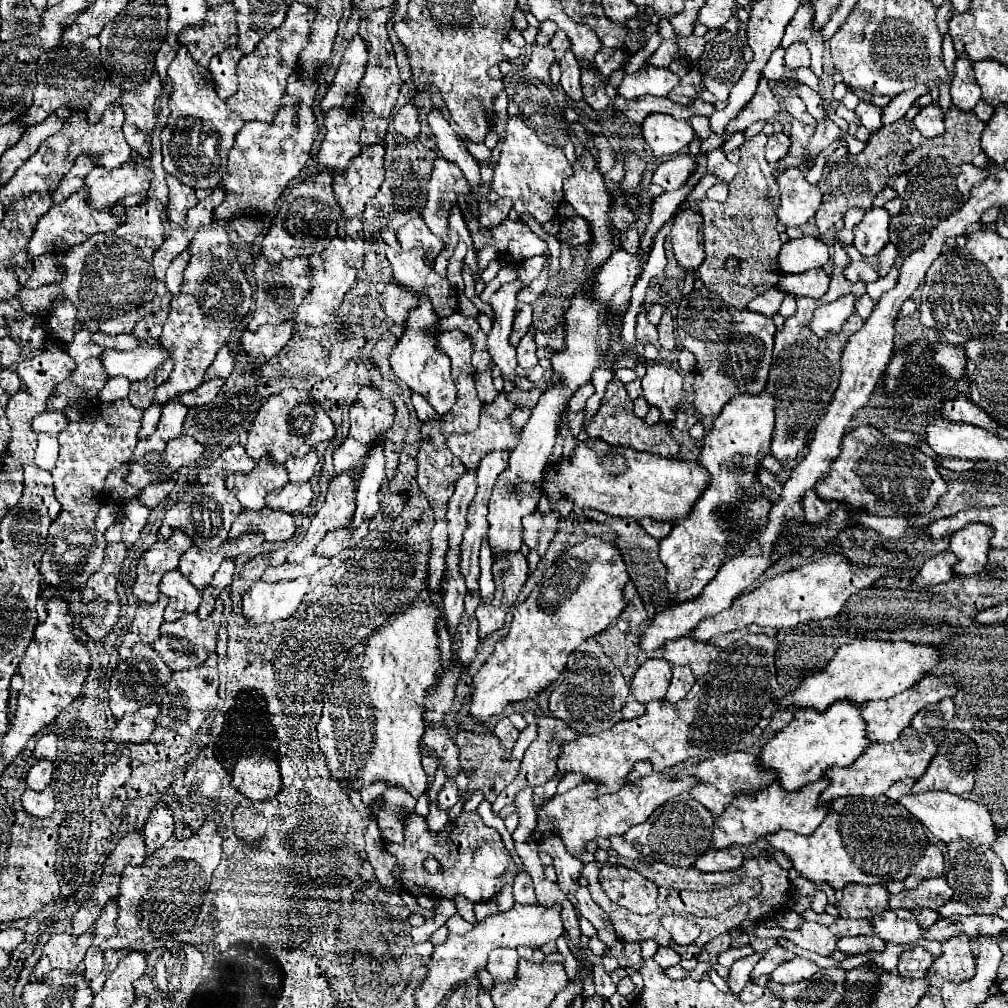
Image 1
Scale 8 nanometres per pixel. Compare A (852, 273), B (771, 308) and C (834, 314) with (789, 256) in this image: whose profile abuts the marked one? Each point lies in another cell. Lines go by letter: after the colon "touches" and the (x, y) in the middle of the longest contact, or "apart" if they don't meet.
A: apart
B: apart
C: apart

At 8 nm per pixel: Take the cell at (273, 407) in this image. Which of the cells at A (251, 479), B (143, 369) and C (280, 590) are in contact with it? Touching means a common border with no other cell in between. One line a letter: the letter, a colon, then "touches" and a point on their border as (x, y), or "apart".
A: touches (264, 457)
B: apart
C: apart

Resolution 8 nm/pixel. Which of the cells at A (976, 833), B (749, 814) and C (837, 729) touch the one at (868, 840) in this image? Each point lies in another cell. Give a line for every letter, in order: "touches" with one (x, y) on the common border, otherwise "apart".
A: touches (913, 816)
B: touches (799, 832)
C: apart

